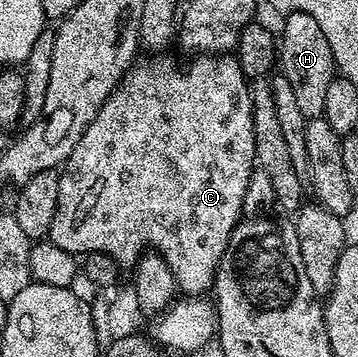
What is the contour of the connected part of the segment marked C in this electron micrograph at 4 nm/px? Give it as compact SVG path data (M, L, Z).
M162 54L157 58L150 58L154 60L146 60L141 62L135 62L130 65L126 75L123 76L122 81L119 82L114 88L113 94L110 95L104 102L104 106L100 106L100 110L96 114L96 118L92 118L92 122L88 126L88 130L84 130L84 134L80 138L80 142L76 142L76 150L72 150L70 157L66 159L66 163L60 172L60 198L56 202L56 218L52 218L52 230L48 237L49 243L60 246L64 250L73 252L75 254L87 254L90 252L102 252L104 255L110 255L112 259L119 266L133 266L138 263L139 258L143 252L147 250L153 250L158 255L164 258L164 262L168 262L168 270L172 270L174 275L174 283L179 289L182 288L183 293L186 294L206 294L211 291L214 287L214 275L218 273L218 264L222 260L224 250L228 246L228 242L232 238L232 230L238 223L243 219L244 213L242 207L244 206L244 190L248 190L248 182L250 176L255 170L256 161L254 159L254 123L252 122L252 98L250 97L250 85L251 81L242 72L240 62L233 55L230 54L202 54L190 64L190 69L181 68L180 65L174 64L174 60L170 57L170 54Z

